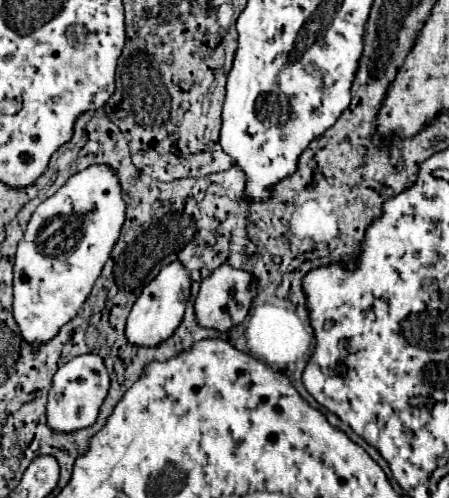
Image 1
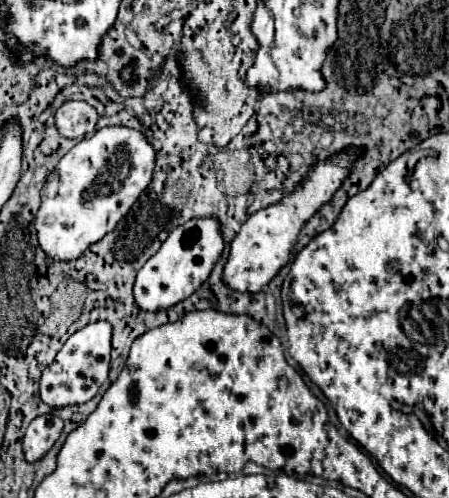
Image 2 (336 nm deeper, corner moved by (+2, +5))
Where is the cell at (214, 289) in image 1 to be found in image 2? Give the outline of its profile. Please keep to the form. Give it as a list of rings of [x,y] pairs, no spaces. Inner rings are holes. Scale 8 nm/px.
[[[350,149],[330,157],[328,161],[314,165],[308,179],[300,183],[294,193],[284,197],[278,205],[272,205],[268,209],[250,215],[230,245],[230,255],[224,265],[222,281],[238,293],[264,291],[268,283],[276,277],[276,273],[290,261],[290,251],[304,223],[320,209],[320,205],[324,205],[334,195],[342,179],[348,175],[348,165],[352,163],[352,159],[356,159],[356,155],[358,149]]]

